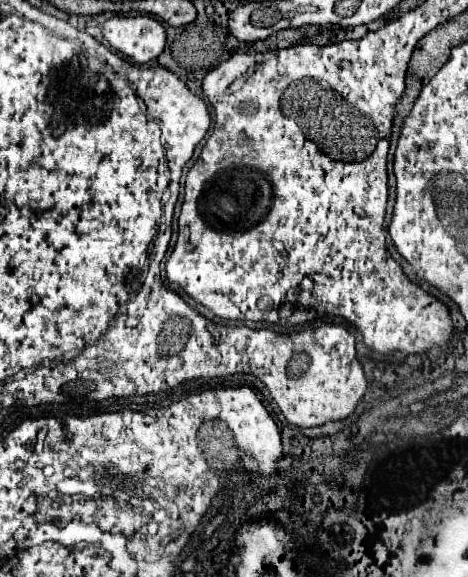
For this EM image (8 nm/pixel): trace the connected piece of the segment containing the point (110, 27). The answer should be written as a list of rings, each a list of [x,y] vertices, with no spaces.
[[[150,16],[110,18],[102,24],[102,34],[112,48],[132,58],[136,64],[154,60],[166,46],[166,32],[162,24]]]

